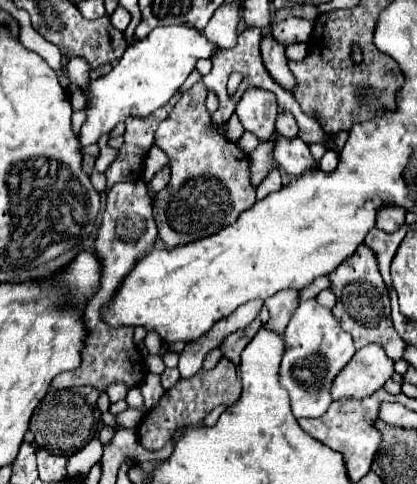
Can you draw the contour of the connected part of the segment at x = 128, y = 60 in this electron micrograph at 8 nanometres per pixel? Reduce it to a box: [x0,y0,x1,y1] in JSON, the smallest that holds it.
[79,25,215,145]

